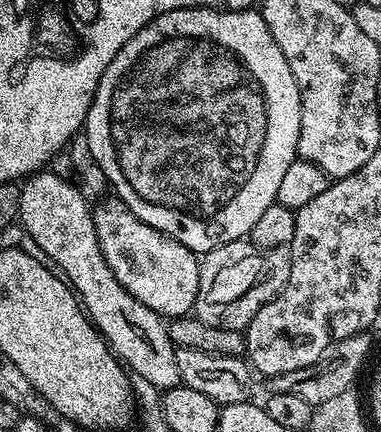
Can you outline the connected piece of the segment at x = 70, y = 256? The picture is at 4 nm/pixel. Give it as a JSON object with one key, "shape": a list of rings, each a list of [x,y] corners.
{"shape":[[[43,168],[30,175],[19,186],[19,213],[18,221],[23,227],[24,235],[41,248],[44,259],[53,264],[54,269],[69,283],[75,291],[86,315],[95,323],[95,329],[103,335],[108,347],[116,358],[134,377],[149,380],[149,384],[156,386],[160,392],[180,385],[179,369],[175,352],[177,347],[172,344],[167,335],[164,319],[154,314],[141,300],[137,300],[113,276],[113,268],[105,260],[101,252],[101,244],[97,240],[95,215],[92,203],[69,180],[70,177],[56,173],[54,169]]]}

